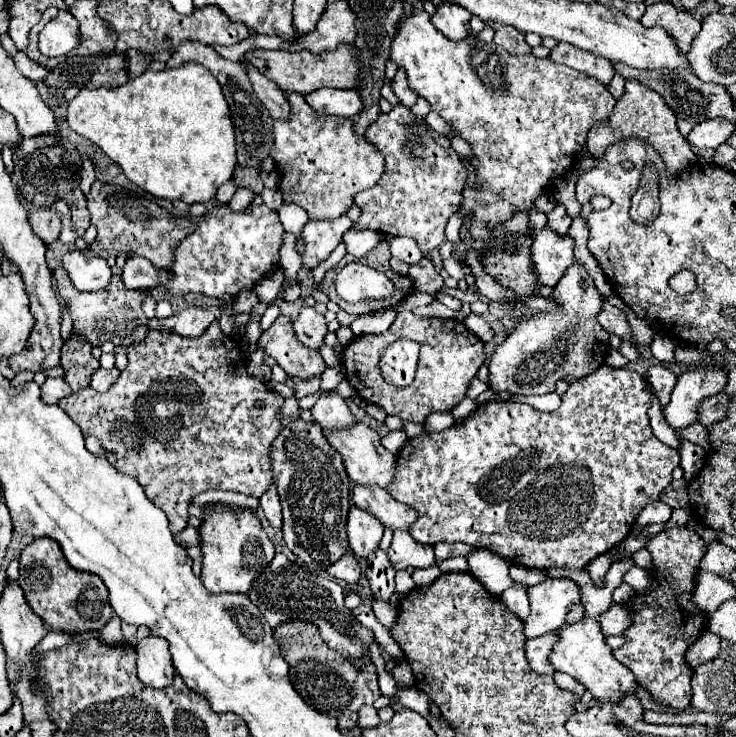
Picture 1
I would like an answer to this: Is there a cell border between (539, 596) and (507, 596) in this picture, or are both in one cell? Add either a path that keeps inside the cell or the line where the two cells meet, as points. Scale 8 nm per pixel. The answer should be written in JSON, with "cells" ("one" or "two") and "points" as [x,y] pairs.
{"cells":"two","points":[[524,622],[528,618],[528,615],[530,615],[528,594],[525,594],[527,586]]}

